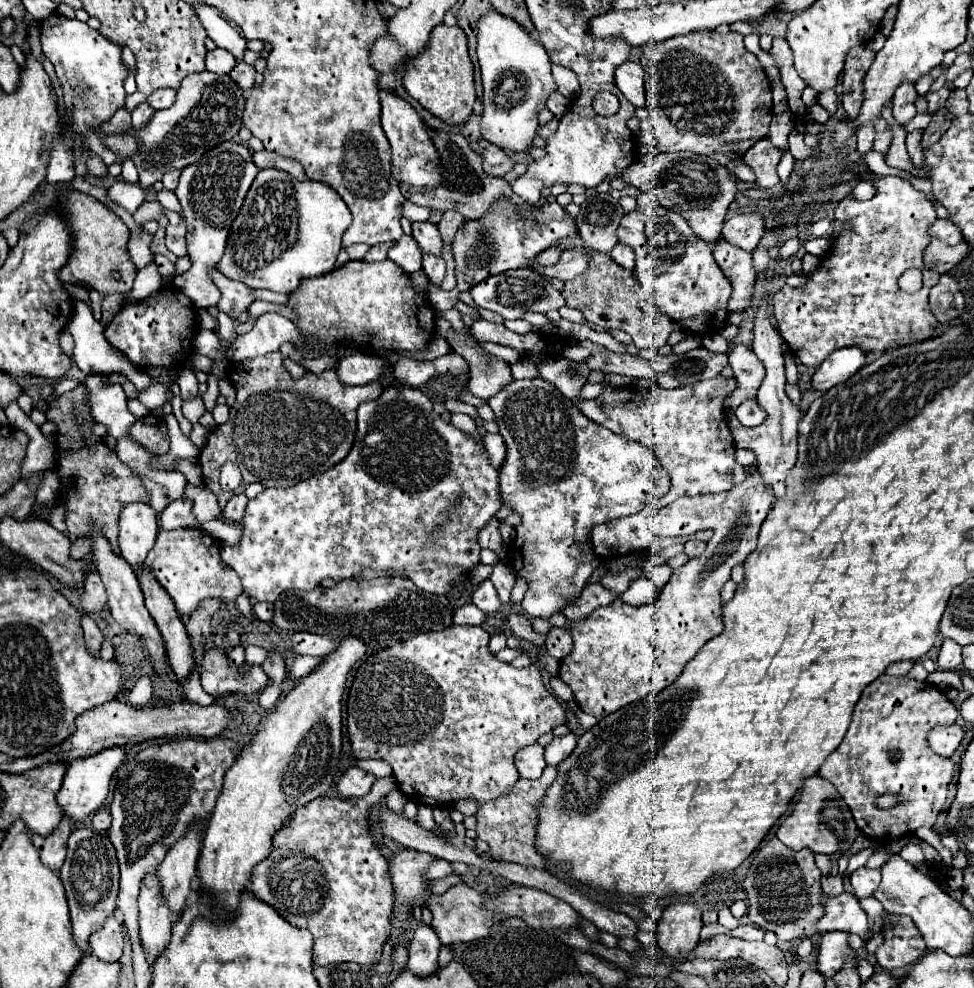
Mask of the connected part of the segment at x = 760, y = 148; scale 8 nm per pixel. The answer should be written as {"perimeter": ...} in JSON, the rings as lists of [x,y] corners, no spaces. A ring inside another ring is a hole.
{"perimeter":[[[761,138],[747,154],[743,156],[743,162],[749,164],[757,176],[757,184],[761,188],[773,188],[779,182],[777,176],[777,164],[781,160],[783,152],[771,144],[769,138]]]}

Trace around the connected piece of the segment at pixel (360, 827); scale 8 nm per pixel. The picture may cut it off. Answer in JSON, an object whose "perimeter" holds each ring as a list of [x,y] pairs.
{"perimeter":[[[393,776],[377,778],[371,792],[363,798],[317,798],[307,806],[301,806],[291,816],[291,824],[281,828],[273,838],[271,854],[255,866],[251,878],[251,894],[261,902],[269,904],[283,916],[291,926],[305,928],[315,938],[313,962],[317,966],[357,962],[361,966],[377,964],[381,958],[383,944],[389,940],[391,914],[393,914],[393,886],[387,872],[387,858],[377,848],[375,836],[371,834],[371,812],[377,804],[397,788]]]}

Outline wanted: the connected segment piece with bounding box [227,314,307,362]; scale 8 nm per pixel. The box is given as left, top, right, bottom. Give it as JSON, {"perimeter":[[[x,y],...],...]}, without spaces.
{"perimeter":[[[263,314],[251,332],[241,334],[231,348],[227,348],[229,360],[245,360],[263,356],[269,352],[277,352],[283,342],[291,342],[295,346],[307,346],[307,338],[299,332],[299,328],[283,318],[281,314]]]}

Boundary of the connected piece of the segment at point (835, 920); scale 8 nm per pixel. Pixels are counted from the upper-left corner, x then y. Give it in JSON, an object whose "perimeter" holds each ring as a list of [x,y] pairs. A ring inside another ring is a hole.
{"perimeter":[[[847,892],[839,896],[825,896],[825,916],[817,922],[819,932],[847,932],[865,938],[867,914],[861,910],[859,900]]]}

